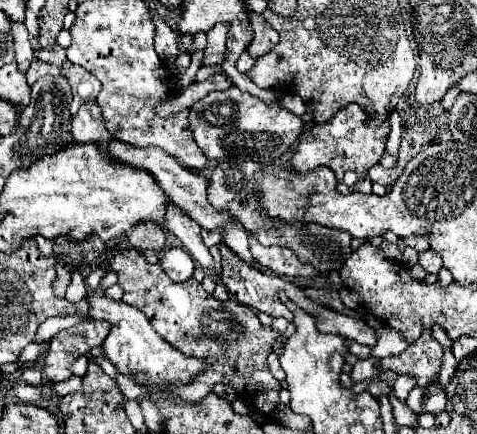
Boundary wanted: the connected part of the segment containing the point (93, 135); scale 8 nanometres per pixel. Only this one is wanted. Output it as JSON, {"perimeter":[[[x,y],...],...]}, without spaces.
{"perimeter":[[[85,101],[77,115],[71,119],[71,135],[77,143],[103,143],[101,153],[109,157],[107,153],[107,141],[111,139],[111,133],[105,127],[105,121],[101,117],[101,109],[95,101]]]}

